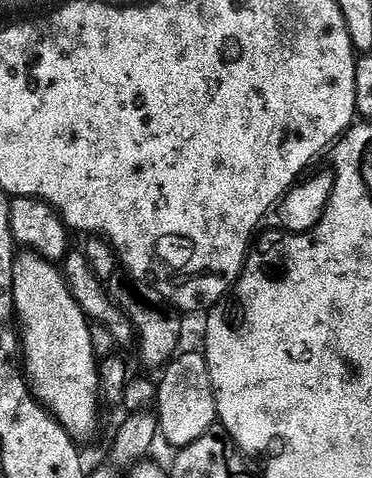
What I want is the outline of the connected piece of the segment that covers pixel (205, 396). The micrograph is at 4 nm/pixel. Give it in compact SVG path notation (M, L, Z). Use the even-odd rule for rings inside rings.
M180 351L170 364L162 369L163 381L159 380L157 399L157 423L163 437L178 450L197 442L201 434L211 431L217 424L215 411L215 391L211 385L211 375L207 357L202 351Z

